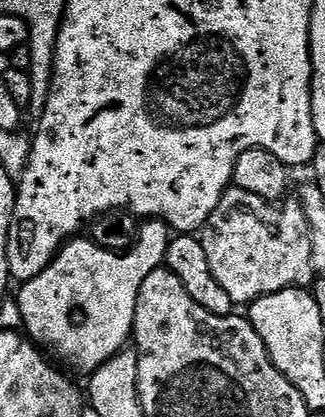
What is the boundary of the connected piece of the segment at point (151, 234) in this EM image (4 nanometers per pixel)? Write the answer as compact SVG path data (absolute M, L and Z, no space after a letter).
M146 219L141 222L138 237L134 246L125 253L113 253L100 248L95 241L89 239L71 239L58 251L54 262L40 275L29 278L26 285L16 294L18 310L22 316L21 328L25 336L43 350L55 353L58 357L70 361L74 369L83 369L86 375L100 368L112 355L127 348L134 332L136 319L136 299L140 295L140 287L152 271L163 268L166 252L170 246L172 230L163 221Z

